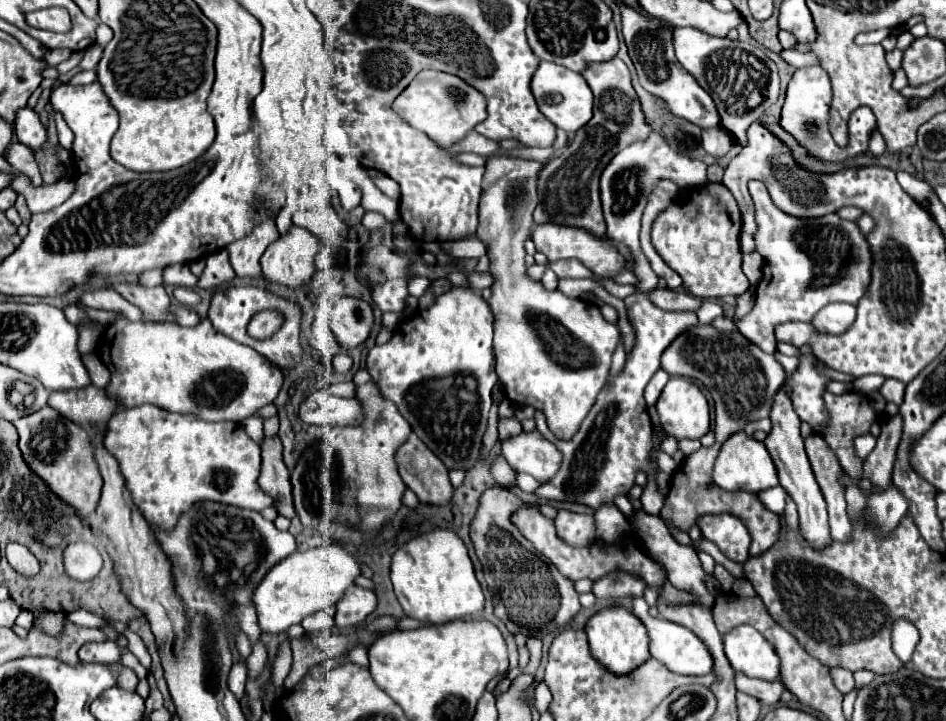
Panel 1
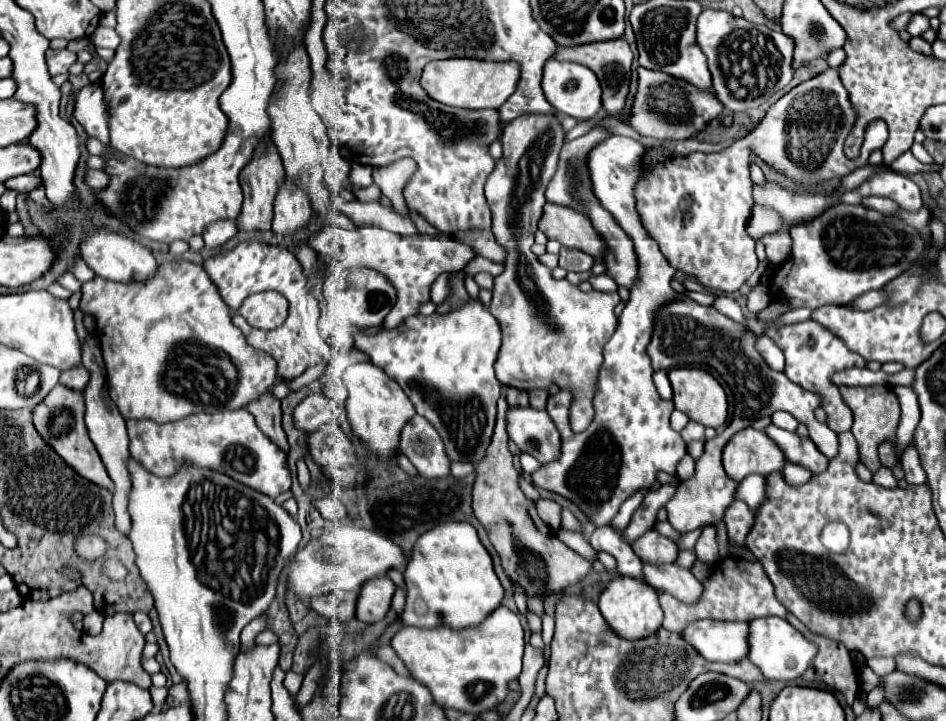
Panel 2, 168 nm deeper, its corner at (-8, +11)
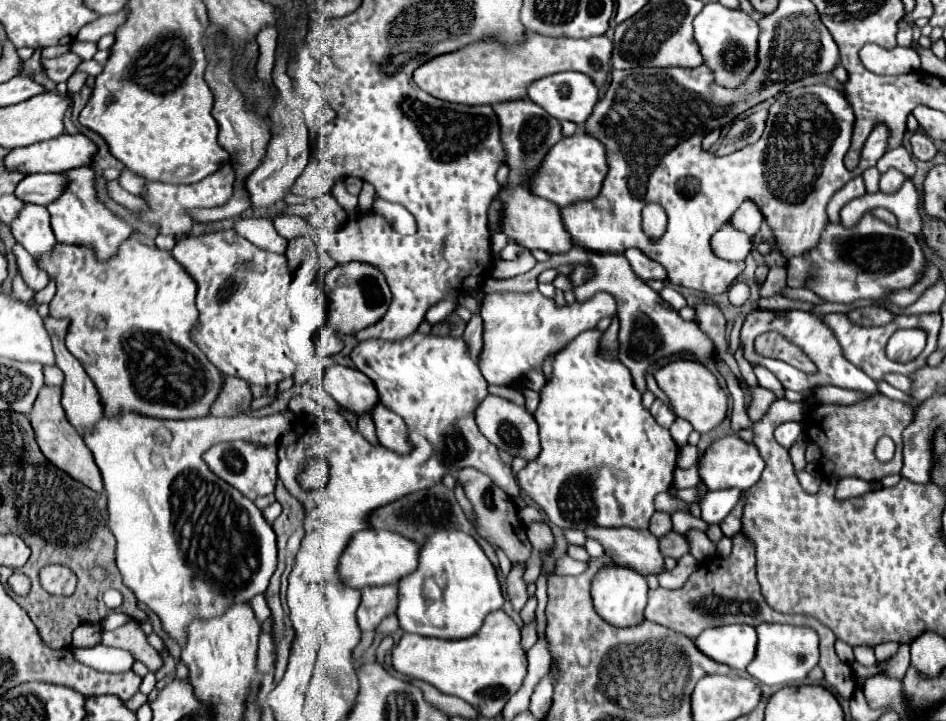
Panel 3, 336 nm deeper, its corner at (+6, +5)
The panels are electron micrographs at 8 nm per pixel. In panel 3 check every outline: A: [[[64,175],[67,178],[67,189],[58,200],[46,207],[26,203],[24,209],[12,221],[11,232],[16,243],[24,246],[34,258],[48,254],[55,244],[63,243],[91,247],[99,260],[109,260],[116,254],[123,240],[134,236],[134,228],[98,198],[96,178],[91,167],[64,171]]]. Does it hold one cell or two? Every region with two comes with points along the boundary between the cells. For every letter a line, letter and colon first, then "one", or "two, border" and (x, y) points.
A: two, border (46, 207), (50, 227), (57, 242)

